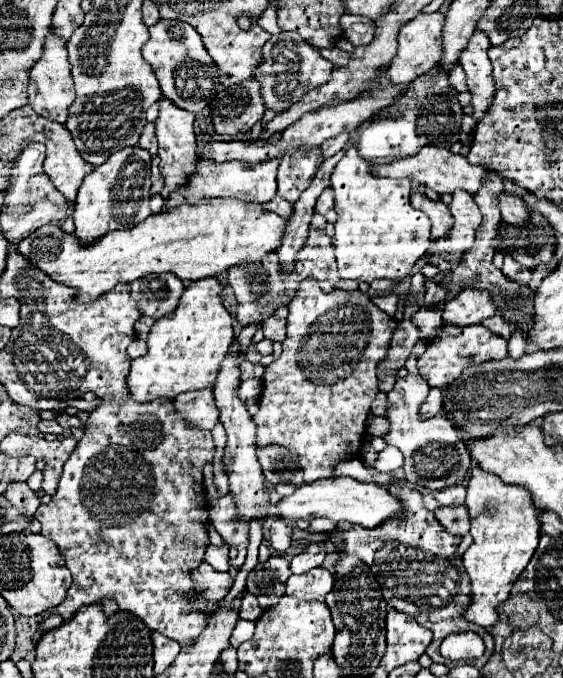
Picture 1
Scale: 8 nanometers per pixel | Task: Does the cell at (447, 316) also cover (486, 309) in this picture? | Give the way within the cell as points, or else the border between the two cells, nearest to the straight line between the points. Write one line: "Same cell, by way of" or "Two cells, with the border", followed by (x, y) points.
Same cell, by way of (452, 315), (475, 304)

